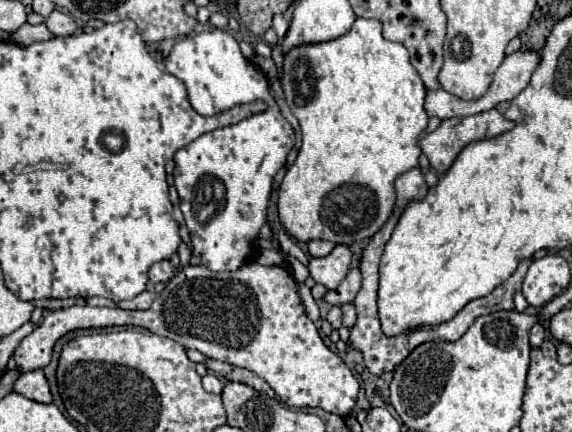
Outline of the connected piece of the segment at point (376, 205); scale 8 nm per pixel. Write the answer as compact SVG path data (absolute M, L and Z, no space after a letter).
M357 18L353 28L335 38L335 40L327 40L327 42L319 42L319 44L301 44L301 46L293 46L285 56L283 56L283 80L281 80L287 104L291 108L291 112L295 114L295 118L299 120L301 126L301 136L303 136L303 144L299 150L299 156L295 160L295 164L287 170L283 182L281 182L281 190L279 190L279 202L277 202L277 210L279 210L279 220L283 222L283 226L287 228L287 232L297 238L299 242L309 242L309 240L331 240L335 244L345 244L351 246L353 242L363 242L369 240L371 236L375 236L375 232L381 230L381 226L391 218L393 208L395 208L395 180L405 174L407 170L415 168L419 164L419 156L421 156L421 148L417 146L417 140L421 136L421 132L427 128L429 116L425 112L425 94L427 88L421 82L417 70L411 66L409 62L409 52L405 50L403 44L399 42L389 42L383 38L381 32L381 22L377 20L367 20L367 18Z

